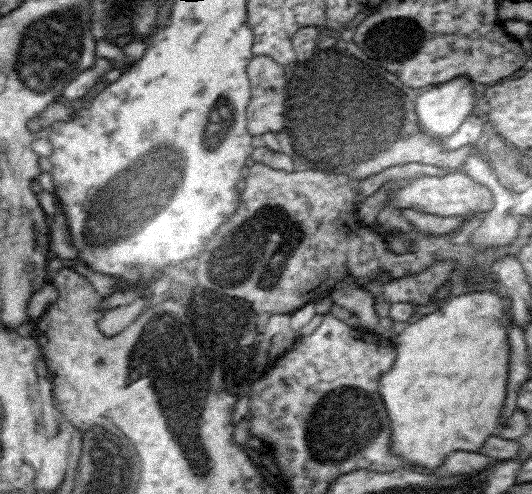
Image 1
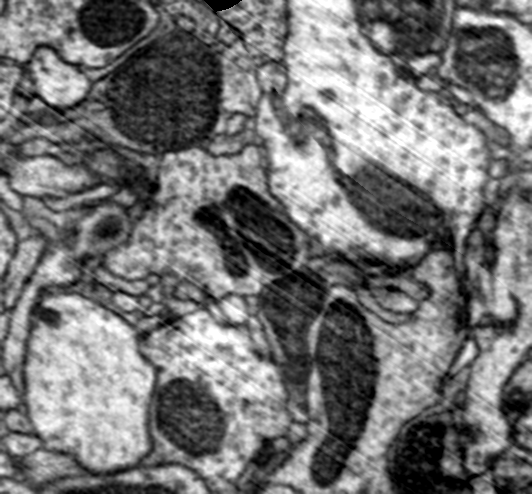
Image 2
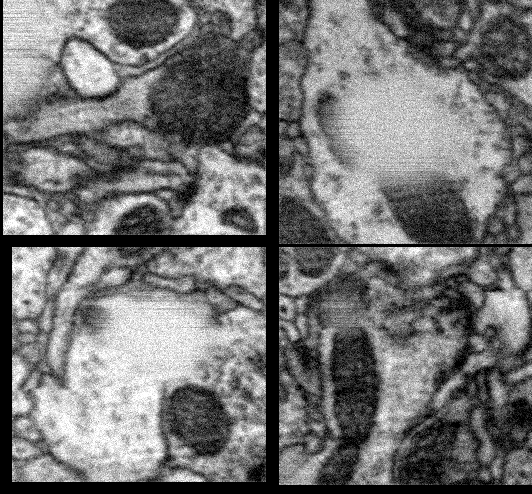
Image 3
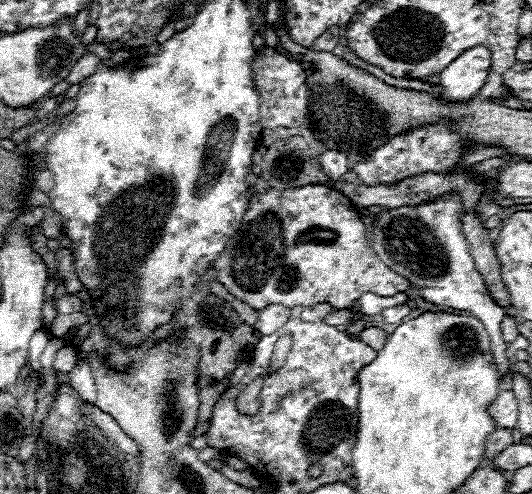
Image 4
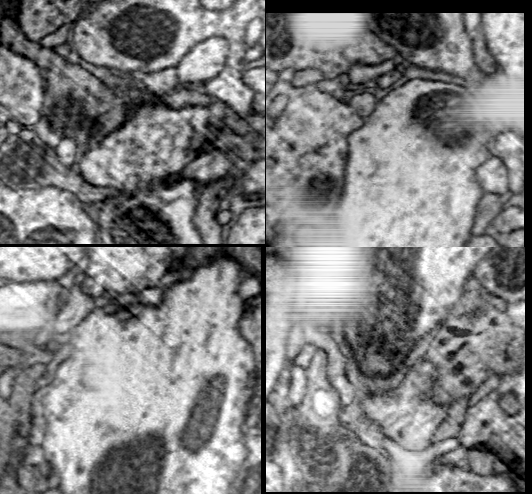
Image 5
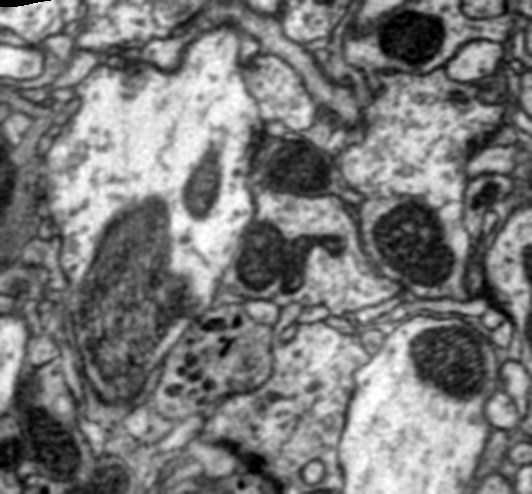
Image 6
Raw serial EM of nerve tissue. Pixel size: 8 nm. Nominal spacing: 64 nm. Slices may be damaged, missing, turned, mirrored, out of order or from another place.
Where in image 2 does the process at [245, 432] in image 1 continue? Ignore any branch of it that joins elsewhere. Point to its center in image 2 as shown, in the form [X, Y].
[295, 433]

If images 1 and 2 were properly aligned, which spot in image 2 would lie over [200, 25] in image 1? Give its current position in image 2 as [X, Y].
[332, 32]

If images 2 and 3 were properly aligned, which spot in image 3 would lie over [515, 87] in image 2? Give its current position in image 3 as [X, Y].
[531, 67]

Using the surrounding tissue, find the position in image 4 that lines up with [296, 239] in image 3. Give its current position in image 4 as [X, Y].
[265, 246]

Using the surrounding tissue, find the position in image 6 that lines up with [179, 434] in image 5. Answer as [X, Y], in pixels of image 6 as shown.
[184, 188]

